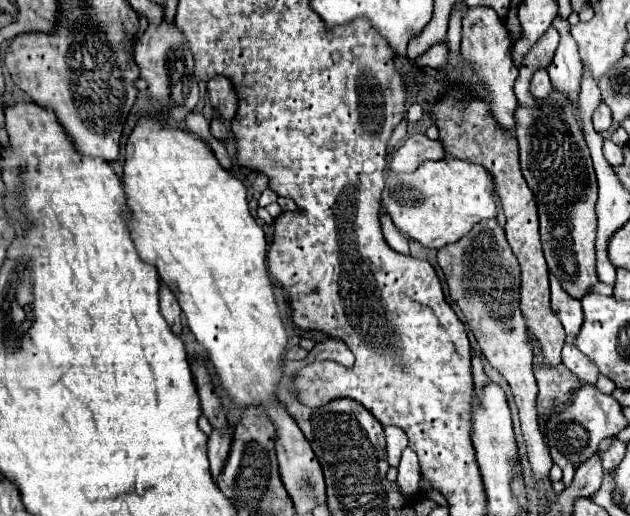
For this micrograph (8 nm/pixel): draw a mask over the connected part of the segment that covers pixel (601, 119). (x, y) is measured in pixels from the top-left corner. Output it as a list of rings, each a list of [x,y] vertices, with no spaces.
[[[599,103],[599,107],[595,109],[595,113],[593,113],[593,125],[595,125],[595,129],[599,131],[599,133],[603,133],[603,131],[607,131],[609,127],[611,127],[611,109],[607,107],[607,103]]]

